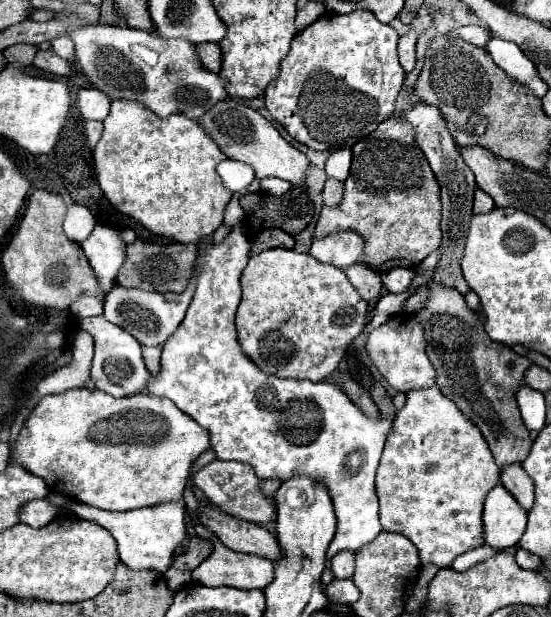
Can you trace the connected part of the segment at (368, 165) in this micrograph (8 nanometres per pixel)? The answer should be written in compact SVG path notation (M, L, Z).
M387 118L379 124L379 128L369 134L365 140L359 140L353 146L353 166L351 176L345 180L343 200L337 208L323 208L319 222L315 226L315 238L325 236L329 232L355 230L365 236L365 252L361 264L387 272L391 268L413 268L421 264L433 250L441 244L441 198L439 198L439 182L423 156L423 152L415 146L413 128L399 118Z

